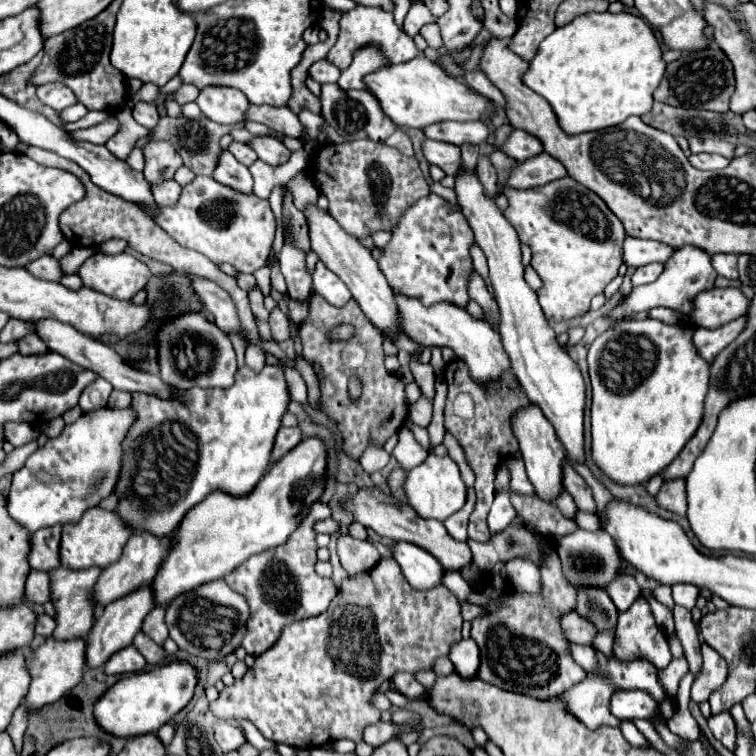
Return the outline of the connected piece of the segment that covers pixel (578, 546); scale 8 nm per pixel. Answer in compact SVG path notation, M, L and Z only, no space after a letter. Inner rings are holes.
M579 528L577 532L559 538L555 546L557 546L561 566L563 566L563 574L573 588L601 588L601 590L605 590L615 580L615 576L621 572L621 566L623 566L621 552L615 546L615 540L603 530L587 532L587 530Z

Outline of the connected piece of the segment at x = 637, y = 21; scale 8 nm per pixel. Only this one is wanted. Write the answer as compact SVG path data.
M589 12L557 28L551 36L543 40L543 44L539 44L537 54L533 56L527 72L523 74L523 84L533 88L551 104L559 120L559 128L565 134L581 134L617 126L629 116L647 114L651 110L653 92L663 78L665 66L667 64L663 62L661 46L655 38L655 32L641 16L629 12Z

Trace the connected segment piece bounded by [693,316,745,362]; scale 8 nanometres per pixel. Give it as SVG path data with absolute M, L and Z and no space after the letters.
M745 316L735 322L725 324L721 328L715 328L715 330L697 328L693 332L693 346L699 352L699 356L707 362L713 360L715 352L721 352L731 340L735 340L735 336L739 336L739 332L743 330L743 320L745 320Z

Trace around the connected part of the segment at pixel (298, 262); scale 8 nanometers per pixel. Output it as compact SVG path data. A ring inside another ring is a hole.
M287 236L279 254L281 262L281 272L287 282L287 294L289 298L297 302L305 302L311 294L311 274L307 272L305 266L305 250L299 250Z

